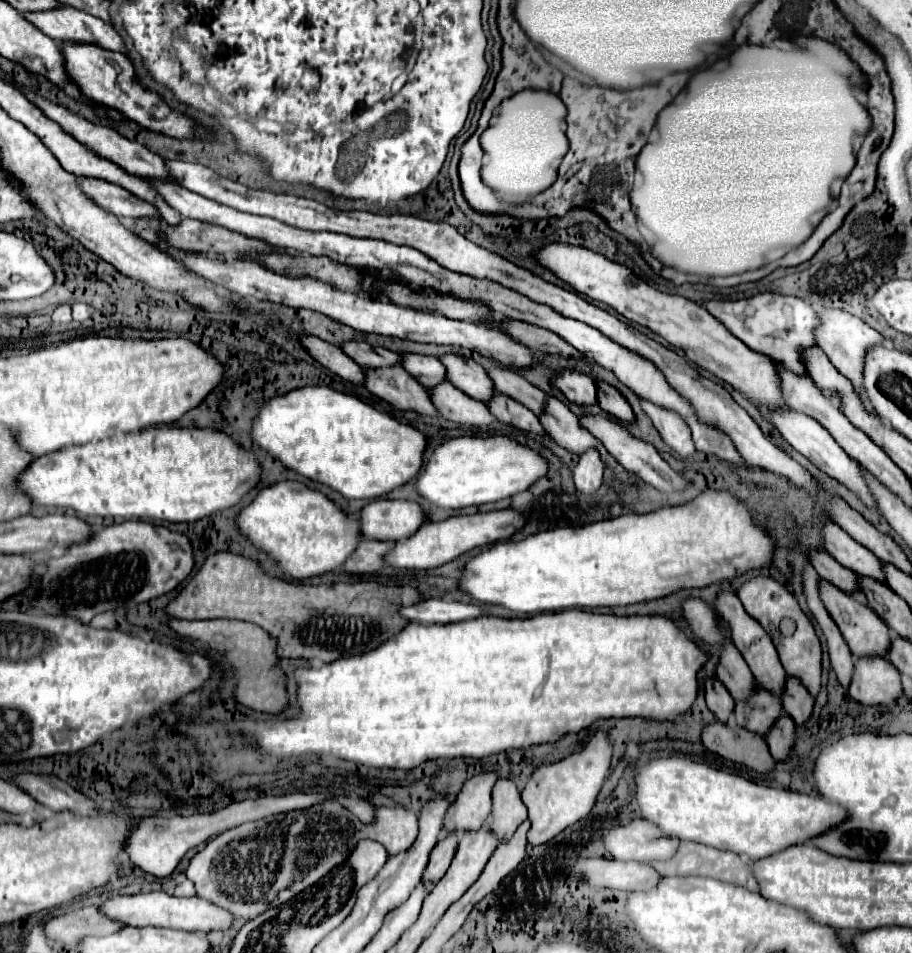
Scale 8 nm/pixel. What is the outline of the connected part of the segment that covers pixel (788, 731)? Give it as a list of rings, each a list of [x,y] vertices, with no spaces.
[[[780,716],[774,726],[770,728],[770,732],[764,736],[768,746],[770,746],[770,752],[776,760],[784,760],[794,744],[794,720],[790,716]]]

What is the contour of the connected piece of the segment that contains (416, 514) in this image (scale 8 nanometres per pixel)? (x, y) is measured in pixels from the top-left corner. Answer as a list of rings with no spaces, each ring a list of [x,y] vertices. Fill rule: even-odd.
[[[374,500],[358,512],[360,534],[370,540],[406,540],[422,522],[422,508],[406,500]]]

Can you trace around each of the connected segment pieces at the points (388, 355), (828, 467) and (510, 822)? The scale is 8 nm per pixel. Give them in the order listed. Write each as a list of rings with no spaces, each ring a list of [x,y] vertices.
[[[346,342],[342,350],[356,360],[362,368],[382,368],[382,366],[402,366],[402,356],[390,352],[382,346],[372,346],[368,342]]]
[[[784,410],[784,412],[778,412],[778,414],[772,412],[770,416],[772,416],[776,428],[780,430],[780,434],[782,434],[800,454],[804,454],[804,456],[806,456],[814,466],[818,466],[822,472],[826,472],[828,476],[832,476],[834,480],[838,480],[840,484],[844,484],[848,490],[852,490],[852,492],[864,502],[864,506],[868,506],[870,510],[876,510],[876,512],[880,514],[878,502],[876,502],[876,498],[870,494],[870,488],[866,486],[866,480],[864,480],[864,474],[862,474],[860,464],[858,464],[856,460],[852,460],[852,458],[842,450],[842,446],[838,446],[838,442],[832,438],[830,432],[824,430],[822,424],[818,424],[818,422],[814,422],[814,418],[808,418],[806,414],[800,414],[800,412],[794,412],[794,410]]]
[[[498,778],[494,792],[494,806],[490,814],[490,828],[498,834],[500,842],[514,834],[514,830],[528,818],[528,810],[522,804],[520,790],[508,778]]]

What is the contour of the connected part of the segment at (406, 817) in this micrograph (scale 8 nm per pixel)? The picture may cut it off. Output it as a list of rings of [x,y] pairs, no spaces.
[[[324,800],[306,810],[270,816],[266,824],[244,824],[216,836],[190,860],[186,876],[194,882],[200,898],[226,908],[234,916],[254,918],[316,884],[328,870],[348,858],[358,840],[376,840],[394,856],[410,848],[416,836],[418,814],[410,808],[376,808],[374,822],[364,824],[338,800]]]

